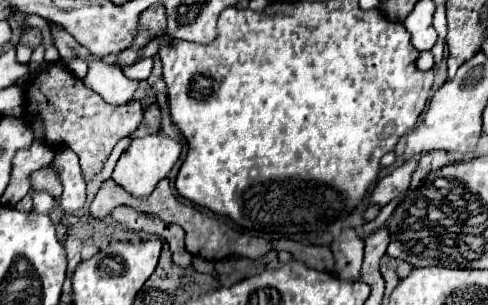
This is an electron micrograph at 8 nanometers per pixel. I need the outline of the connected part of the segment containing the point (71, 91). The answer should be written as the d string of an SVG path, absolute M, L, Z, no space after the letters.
M53 63L35 73L33 79L25 83L25 101L27 105L37 105L33 109L33 117L37 117L43 125L45 143L53 149L69 147L79 155L85 181L91 181L103 171L117 141L133 135L145 115L141 101L129 101L125 105L105 103L85 85L83 79L75 77L65 63Z

